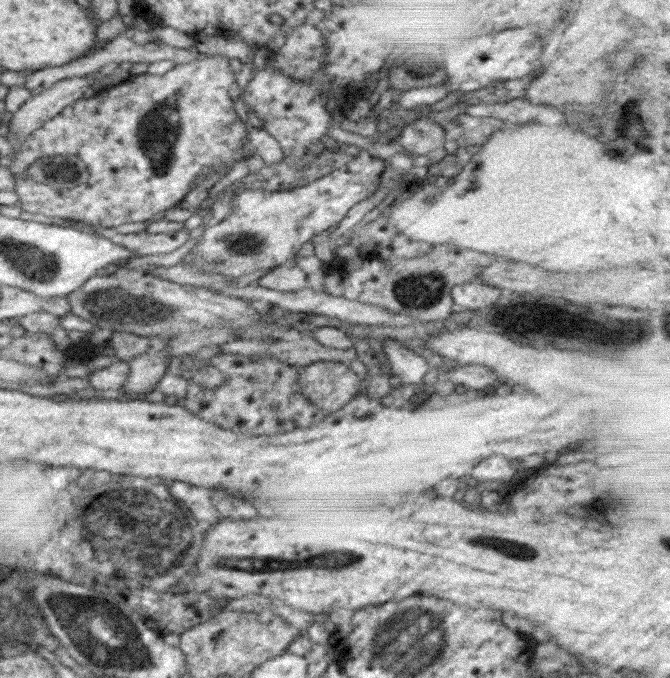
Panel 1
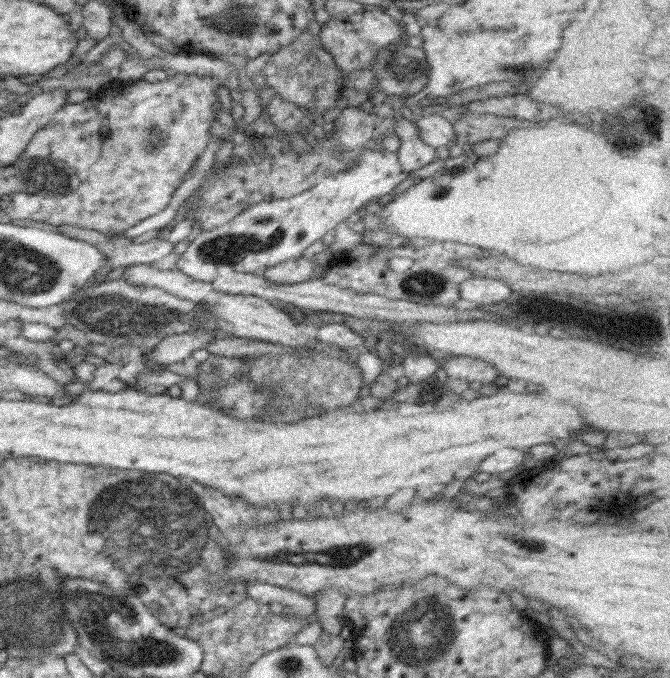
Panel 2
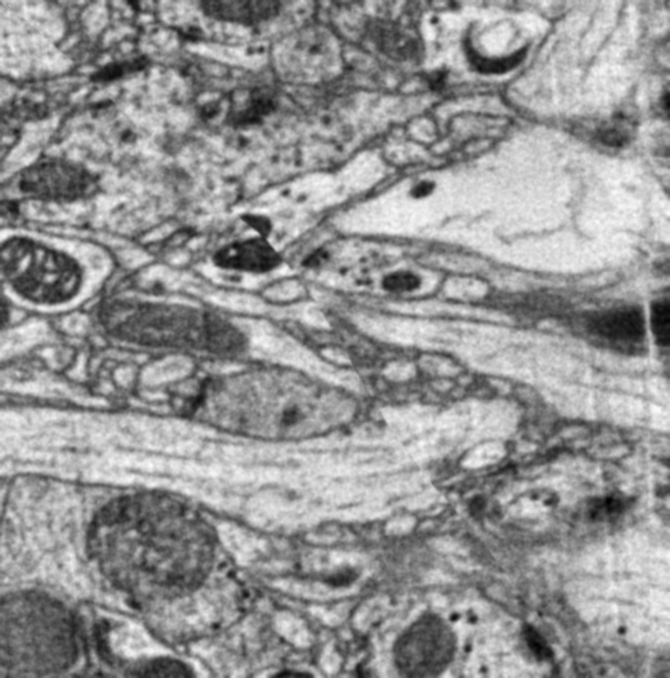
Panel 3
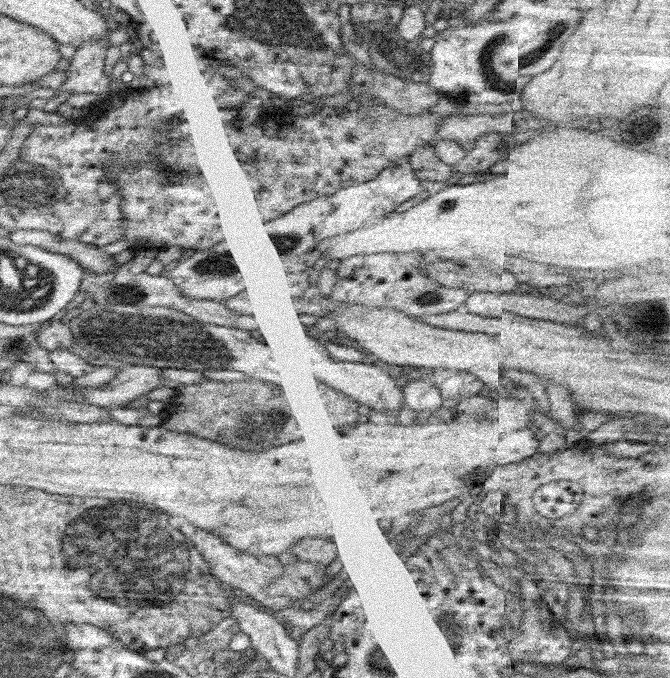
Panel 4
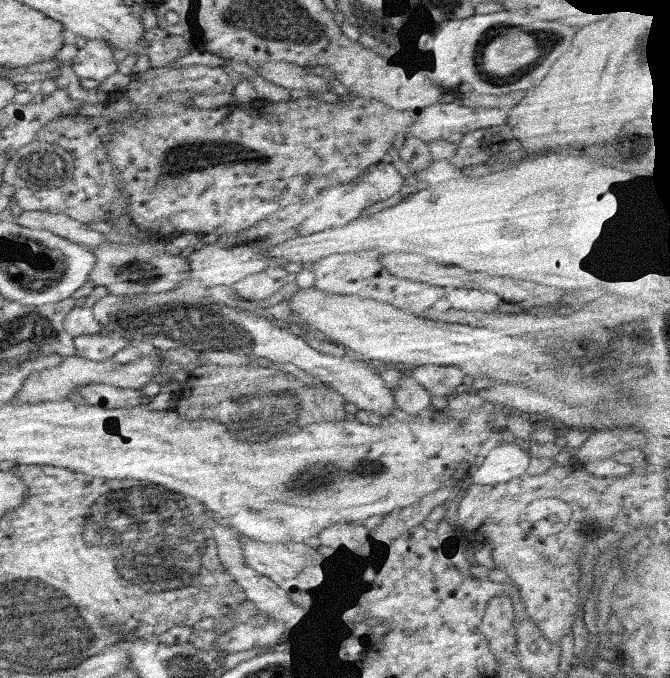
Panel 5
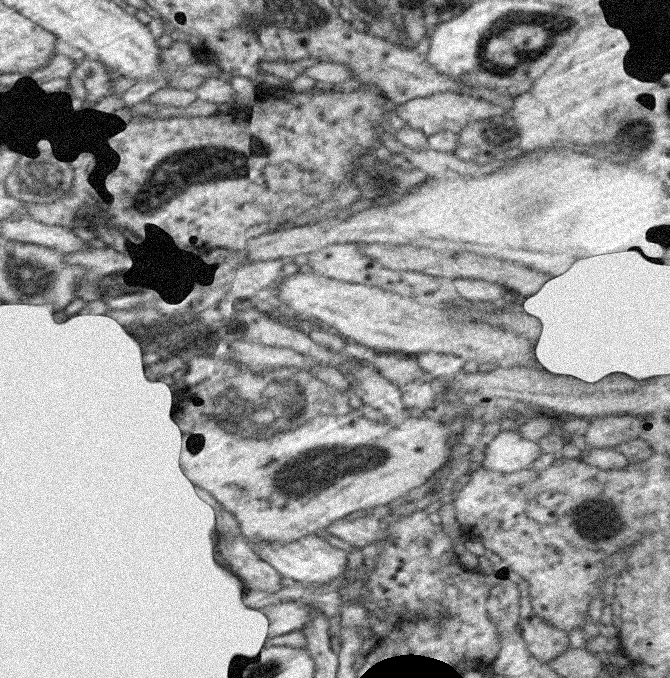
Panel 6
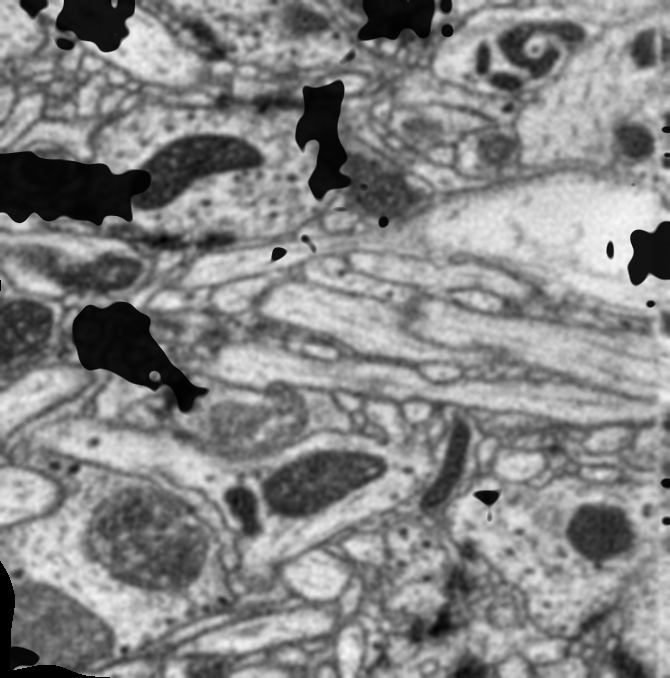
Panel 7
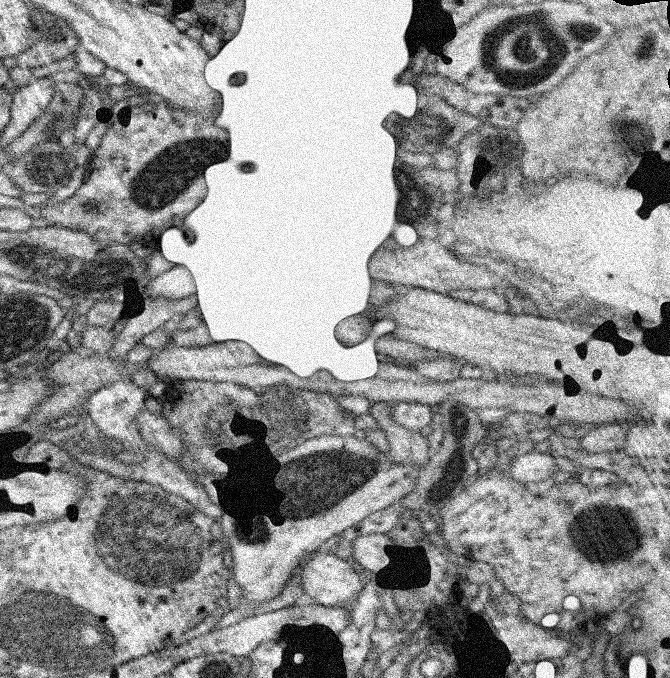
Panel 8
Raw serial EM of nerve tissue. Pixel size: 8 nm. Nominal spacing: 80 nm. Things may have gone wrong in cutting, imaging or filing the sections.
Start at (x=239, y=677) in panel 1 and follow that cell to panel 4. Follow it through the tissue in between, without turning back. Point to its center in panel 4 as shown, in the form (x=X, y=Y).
(x=199, y=663)

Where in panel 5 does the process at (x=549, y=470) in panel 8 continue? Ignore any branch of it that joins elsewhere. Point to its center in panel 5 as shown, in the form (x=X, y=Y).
(x=506, y=463)

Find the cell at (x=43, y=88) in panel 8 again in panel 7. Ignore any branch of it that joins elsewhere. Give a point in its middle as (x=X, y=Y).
(x=28, y=109)

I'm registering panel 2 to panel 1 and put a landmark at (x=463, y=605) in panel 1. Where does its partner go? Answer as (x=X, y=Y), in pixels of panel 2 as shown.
(x=472, y=598)

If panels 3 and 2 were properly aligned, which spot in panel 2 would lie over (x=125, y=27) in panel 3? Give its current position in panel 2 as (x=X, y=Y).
(x=125, y=45)

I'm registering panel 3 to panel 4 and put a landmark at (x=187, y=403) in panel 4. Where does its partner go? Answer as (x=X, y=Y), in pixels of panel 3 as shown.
(x=212, y=395)

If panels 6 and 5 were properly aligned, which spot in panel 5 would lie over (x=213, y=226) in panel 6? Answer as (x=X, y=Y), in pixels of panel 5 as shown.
(x=215, y=215)

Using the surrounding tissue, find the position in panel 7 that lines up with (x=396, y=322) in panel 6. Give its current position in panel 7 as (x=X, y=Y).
(x=394, y=333)

